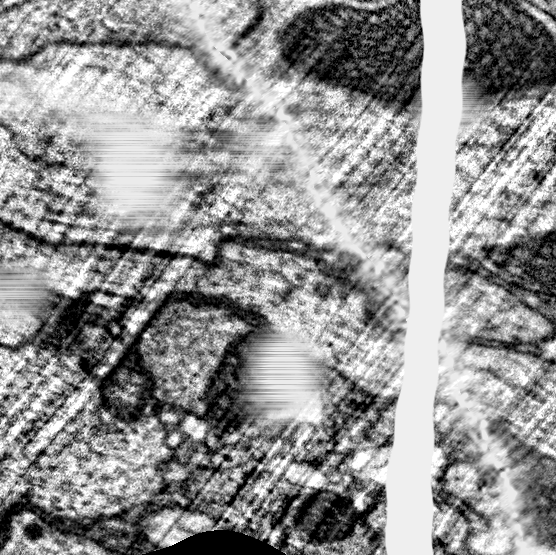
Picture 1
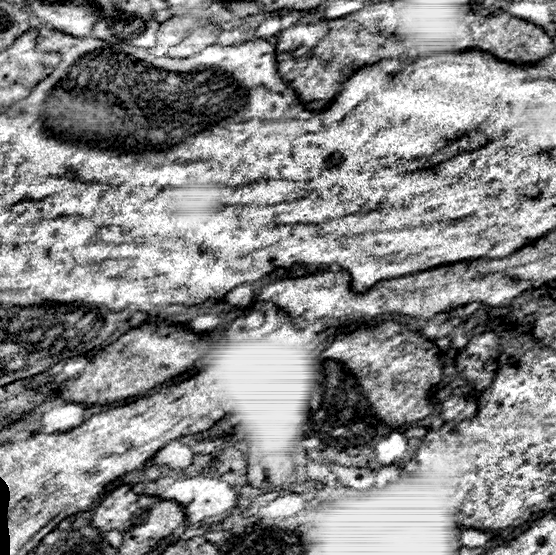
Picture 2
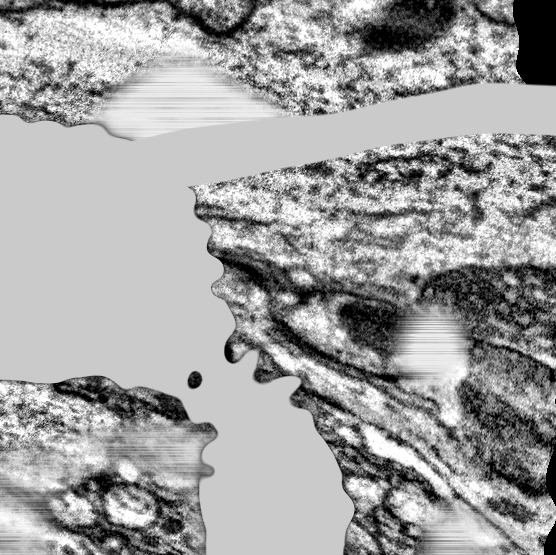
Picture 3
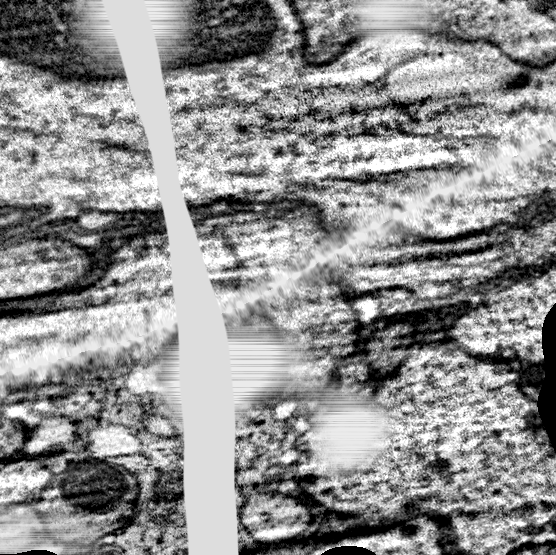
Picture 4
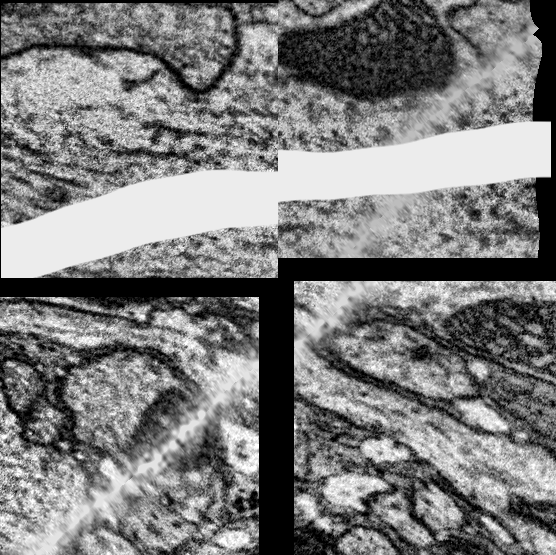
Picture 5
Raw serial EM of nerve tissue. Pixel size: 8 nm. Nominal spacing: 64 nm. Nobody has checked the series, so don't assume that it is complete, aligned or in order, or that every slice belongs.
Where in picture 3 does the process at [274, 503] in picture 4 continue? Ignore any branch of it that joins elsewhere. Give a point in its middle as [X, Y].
[131, 508]

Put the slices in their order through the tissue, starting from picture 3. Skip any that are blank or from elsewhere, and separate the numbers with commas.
3, 5, 2, 1, 4

